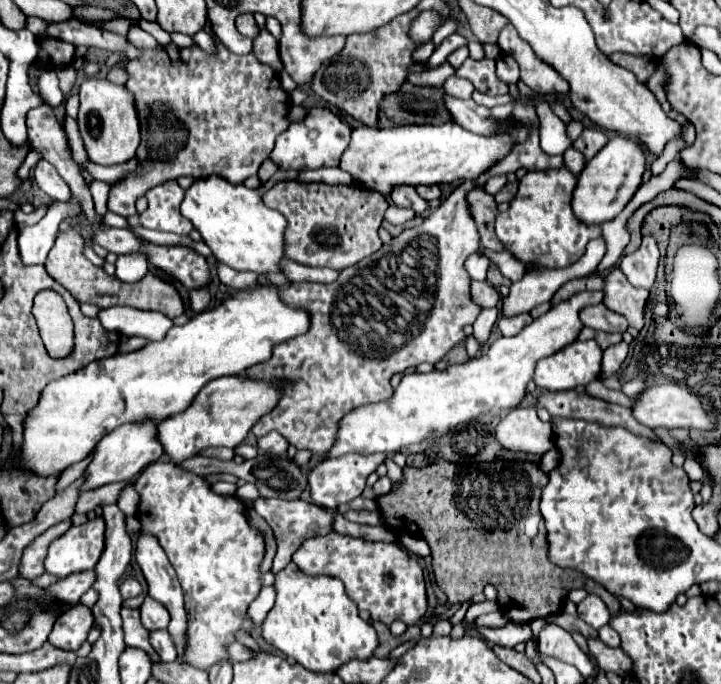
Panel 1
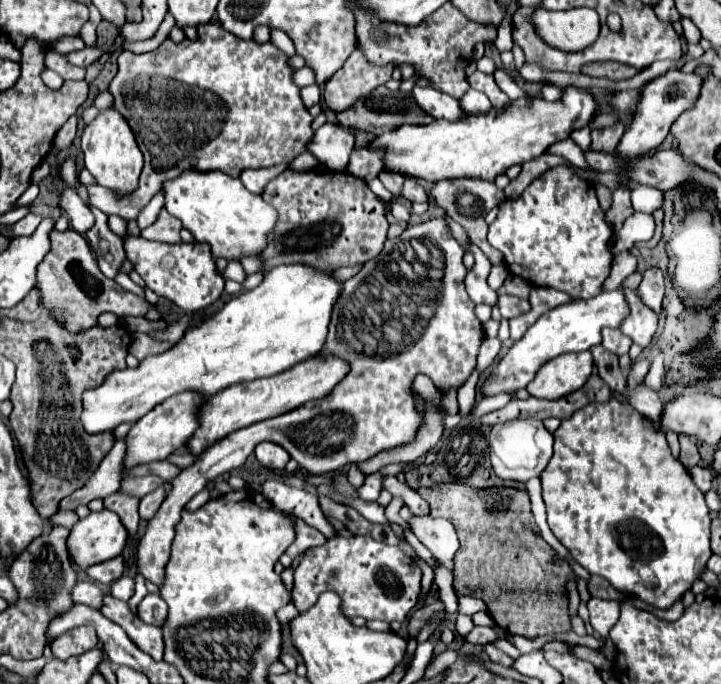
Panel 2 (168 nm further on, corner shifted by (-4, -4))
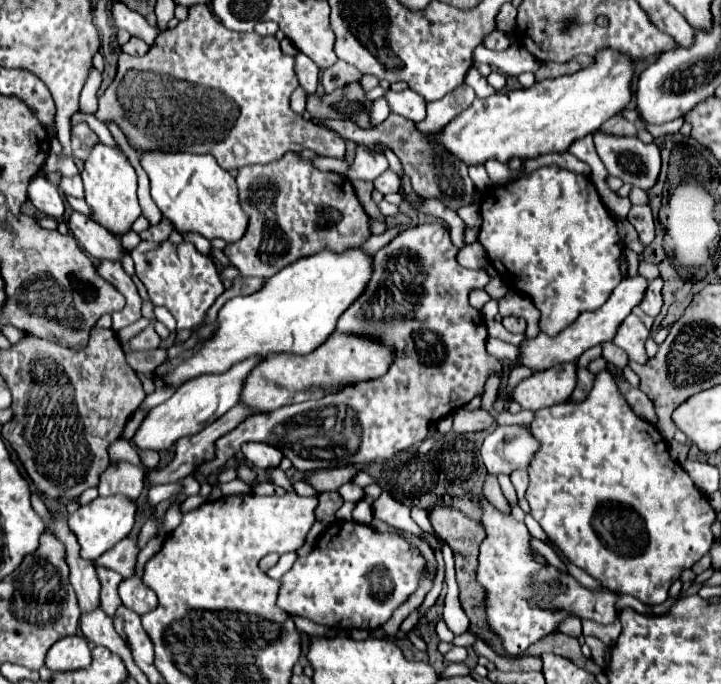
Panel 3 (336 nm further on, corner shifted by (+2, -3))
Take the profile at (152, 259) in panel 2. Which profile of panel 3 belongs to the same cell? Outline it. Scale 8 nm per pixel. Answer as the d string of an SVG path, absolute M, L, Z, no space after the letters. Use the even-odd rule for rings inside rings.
M141 241L131 251L131 257L135 261L135 273L145 285L149 299L153 301L153 305L163 305L173 313L173 317L177 319L177 329L191 329L201 325L207 309L225 291L215 263L207 255L199 253L197 247L189 241L183 241L179 245L171 241Z

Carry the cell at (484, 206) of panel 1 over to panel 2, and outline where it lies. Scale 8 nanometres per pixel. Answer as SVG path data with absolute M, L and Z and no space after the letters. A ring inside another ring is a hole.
M453 178L453 180L445 180L445 182L437 182L431 192L429 192L435 202L455 220L463 226L463 230L467 232L467 236L471 238L471 242L475 242L483 254L491 260L491 264L503 264L503 254L499 254L499 250L495 250L493 246L489 246L487 242L487 224L483 220L483 216L495 208L497 204L501 204L505 200L503 190L499 190L493 182L481 180L481 178Z

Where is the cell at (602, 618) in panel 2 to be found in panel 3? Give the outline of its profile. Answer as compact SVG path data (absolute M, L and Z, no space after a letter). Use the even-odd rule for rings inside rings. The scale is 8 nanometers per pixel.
M483 497L481 523L487 537L481 543L477 579L487 591L487 621L491 629L501 635L503 647L511 655L523 653L529 645L541 637L557 631L559 617L569 613L581 619L593 619L609 625L617 619L615 595L611 591L593 593L583 589L571 575L557 573L555 567L541 567L531 559L529 531L525 523L515 521L511 515L503 515L499 509L489 505Z

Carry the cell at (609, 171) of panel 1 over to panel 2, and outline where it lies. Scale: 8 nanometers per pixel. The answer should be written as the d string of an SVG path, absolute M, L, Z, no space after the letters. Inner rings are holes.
M669 70L669 72L653 78L651 82L647 82L641 88L639 106L635 110L631 126L627 128L627 132L623 134L623 138L617 146L617 154L623 154L623 158L635 158L635 154L647 154L655 146L659 146L667 138L669 128L677 120L677 116L695 106L701 86L703 86L703 78L699 74L695 74L695 72L685 74L681 70Z

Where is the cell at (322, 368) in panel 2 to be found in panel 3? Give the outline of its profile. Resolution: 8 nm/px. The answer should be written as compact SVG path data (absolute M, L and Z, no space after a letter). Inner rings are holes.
M333 333L325 341L325 345L317 347L309 355L279 353L265 357L261 363L255 365L255 369L251 369L249 377L243 381L239 403L249 405L253 413L271 413L283 405L321 399L333 389L339 391L345 385L381 377L389 369L391 361L393 361L393 349L387 345L357 335Z

